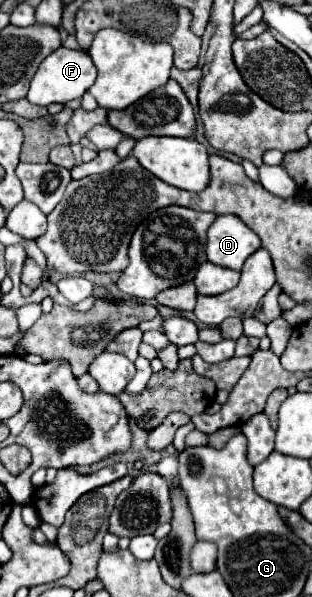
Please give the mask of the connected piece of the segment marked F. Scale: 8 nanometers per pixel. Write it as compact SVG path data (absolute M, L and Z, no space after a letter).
M61 46L39 64L39 68L37 68L37 72L35 72L33 80L31 80L27 100L31 100L37 106L49 106L53 102L67 104L69 100L81 98L85 94L85 90L95 82L95 76L97 76L97 70L95 70L93 60L91 60L91 56L87 52L69 50L69 48Z

